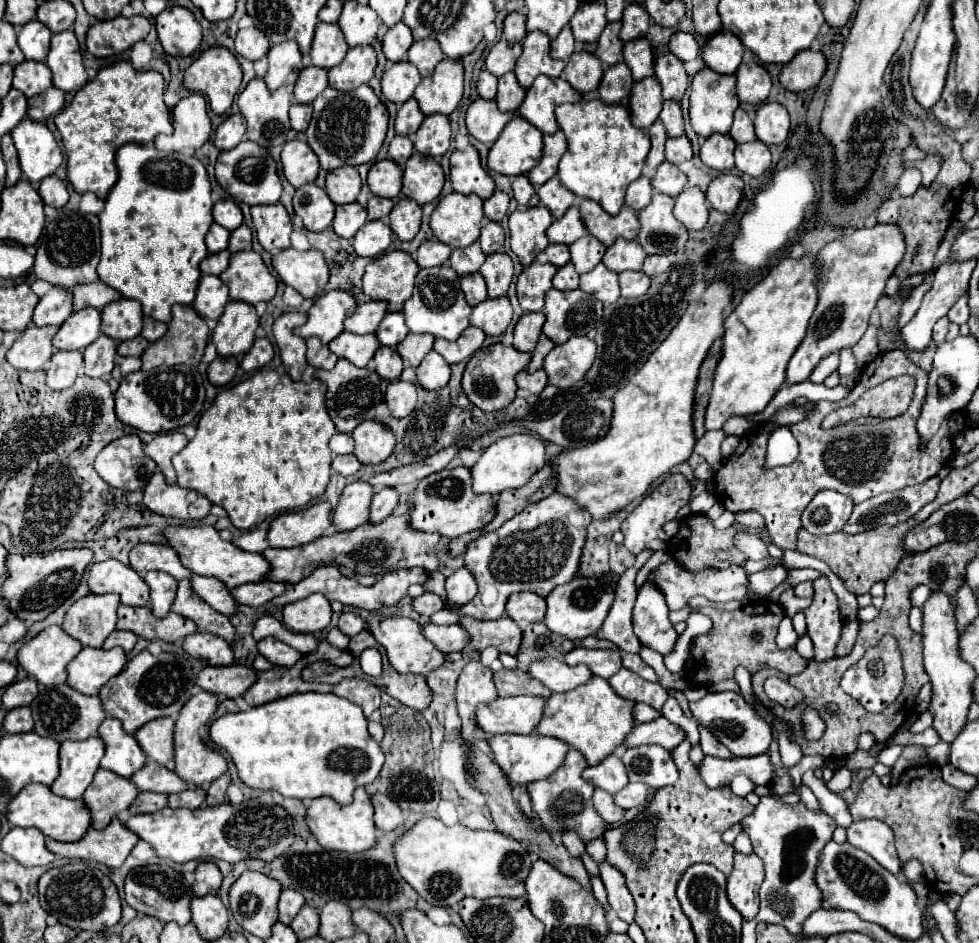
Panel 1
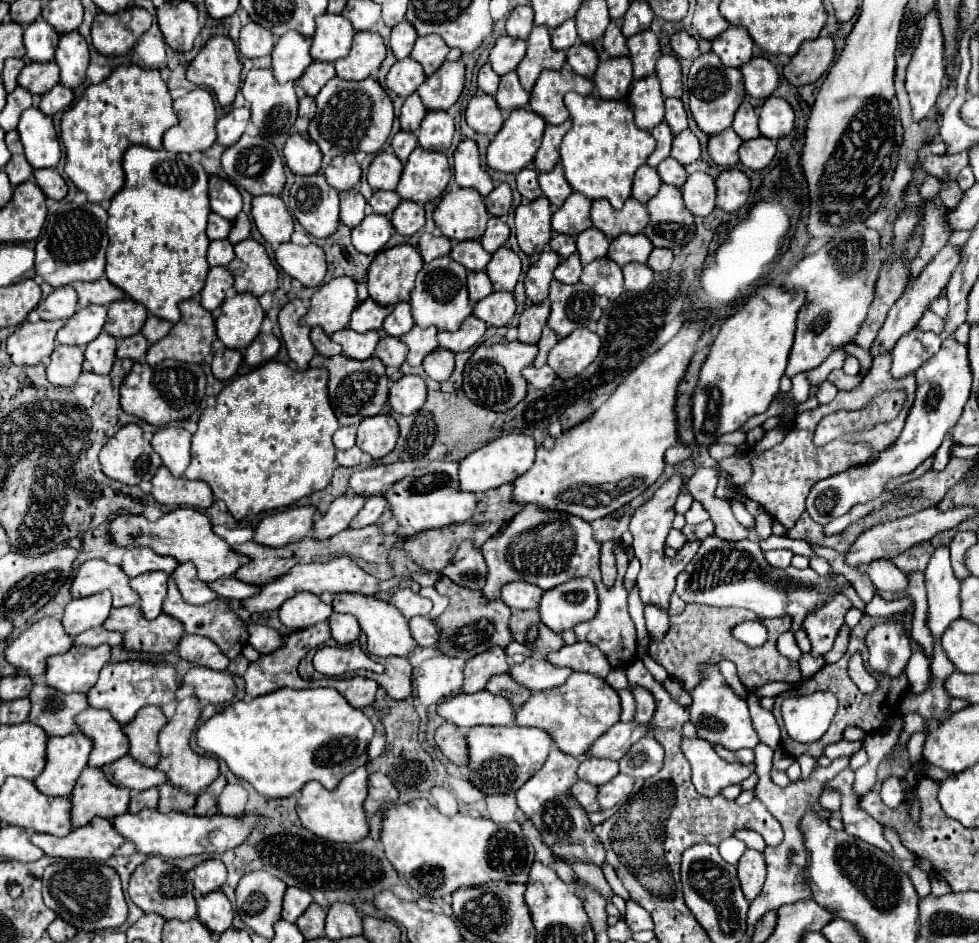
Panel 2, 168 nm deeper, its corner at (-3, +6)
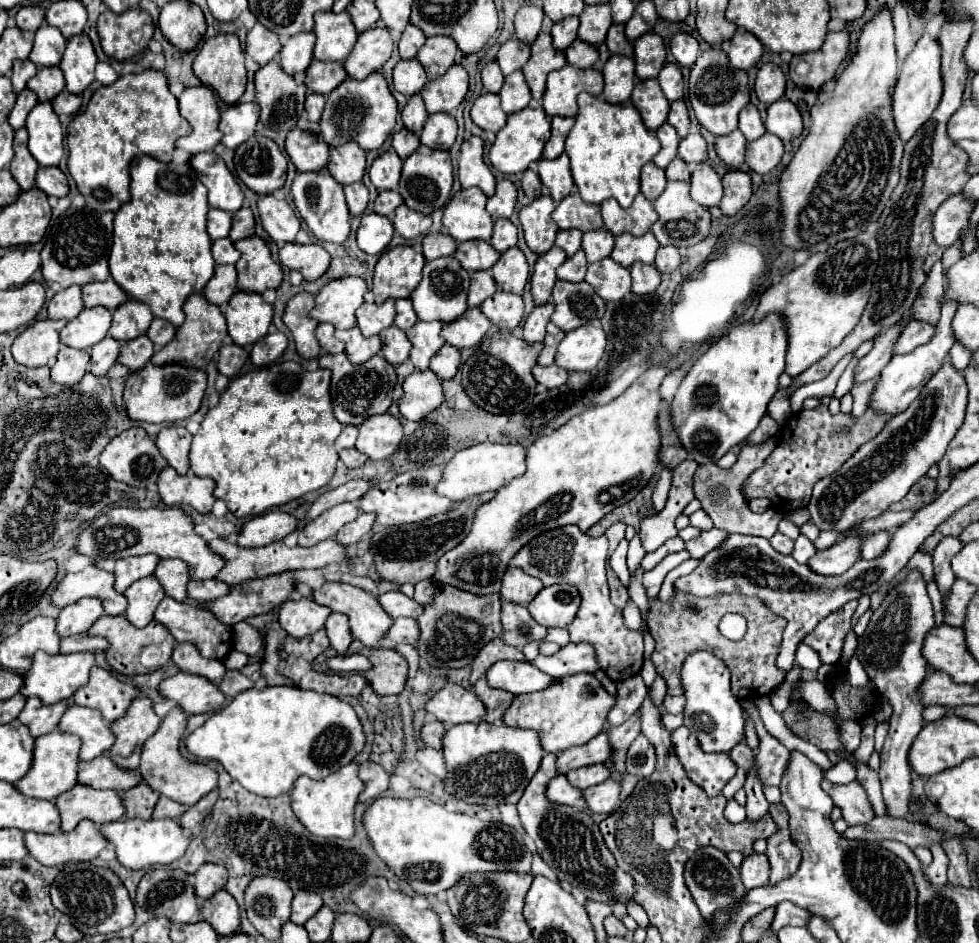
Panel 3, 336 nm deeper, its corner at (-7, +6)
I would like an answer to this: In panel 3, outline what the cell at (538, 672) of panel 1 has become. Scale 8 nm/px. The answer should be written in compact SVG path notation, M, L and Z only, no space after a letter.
M499 661L493 663L485 673L487 685L493 689L503 689L513 695L533 693L549 687L553 679L543 671L535 669L527 661Z

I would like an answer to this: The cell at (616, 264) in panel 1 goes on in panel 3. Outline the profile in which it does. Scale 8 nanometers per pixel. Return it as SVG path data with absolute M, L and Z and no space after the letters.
M623 233L623 235L615 237L615 249L613 249L611 257L617 263L621 263L623 267L631 267L635 261L653 263L657 249L659 249L659 243L657 243L655 235L651 235L651 233L645 233L641 237Z

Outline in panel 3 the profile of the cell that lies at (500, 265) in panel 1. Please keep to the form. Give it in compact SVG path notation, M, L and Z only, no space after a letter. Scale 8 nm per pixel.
M511 247L501 253L501 259L491 267L491 275L499 289L509 293L523 293L523 287L529 277L529 265L519 247Z

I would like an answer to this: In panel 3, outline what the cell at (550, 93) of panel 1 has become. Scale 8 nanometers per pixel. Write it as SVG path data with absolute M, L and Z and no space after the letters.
M565 65L559 71L547 75L547 89L543 95L543 109L547 115L575 117L577 115L577 95L587 91L599 95L603 91L603 75L599 69L575 69Z

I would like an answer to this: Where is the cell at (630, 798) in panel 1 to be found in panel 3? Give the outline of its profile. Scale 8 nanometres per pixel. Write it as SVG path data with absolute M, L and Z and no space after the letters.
M607 779L595 787L589 787L583 791L583 799L591 813L611 813L617 799L619 799L619 783L613 779Z

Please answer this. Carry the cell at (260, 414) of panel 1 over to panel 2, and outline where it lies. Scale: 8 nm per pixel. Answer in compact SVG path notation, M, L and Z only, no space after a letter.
M267 361L251 373L233 379L217 395L217 405L207 407L199 417L185 477L205 481L213 489L213 495L225 501L235 519L287 507L301 497L325 489L331 483L335 463L331 435L339 429L327 395L327 379L325 369L295 371L281 361Z

